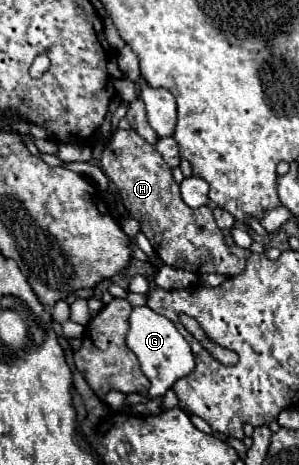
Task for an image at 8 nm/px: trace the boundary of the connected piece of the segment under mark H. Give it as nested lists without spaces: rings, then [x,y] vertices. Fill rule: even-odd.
[[[117,129],[111,135],[103,149],[101,169],[117,185],[127,213],[141,223],[141,233],[149,239],[165,265],[193,273],[221,273],[227,277],[245,271],[251,251],[243,247],[231,249],[225,243],[223,231],[217,227],[209,207],[191,209],[183,203],[179,185],[171,175],[171,167],[167,167],[155,147],[133,129]]]

